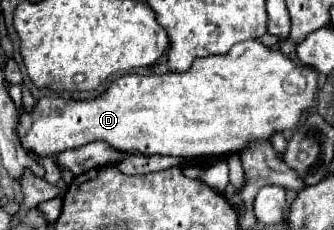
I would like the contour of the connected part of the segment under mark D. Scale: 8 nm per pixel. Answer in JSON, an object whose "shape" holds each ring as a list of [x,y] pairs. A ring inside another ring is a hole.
{"shape":[[[251,39],[251,41],[241,41],[239,45],[233,45],[231,51],[227,51],[225,55],[211,55],[211,57],[205,57],[205,59],[195,59],[193,65],[183,73],[169,71],[169,73],[163,73],[163,75],[121,75],[95,99],[83,99],[81,101],[81,99],[65,99],[61,95],[45,95],[35,103],[33,113],[29,113],[25,107],[21,107],[19,123],[17,123],[17,137],[19,137],[19,143],[23,145],[25,151],[31,151],[39,157],[45,157],[45,155],[51,157],[55,153],[61,153],[61,151],[67,151],[67,149],[77,149],[77,147],[83,147],[83,145],[93,143],[93,141],[105,141],[113,149],[123,151],[123,153],[131,153],[131,155],[171,155],[171,157],[185,157],[185,159],[207,157],[207,155],[219,157],[219,155],[229,155],[233,151],[241,151],[249,141],[269,139],[277,131],[287,131],[287,129],[297,127],[301,115],[313,103],[315,89],[317,89],[317,73],[311,67],[299,67],[291,59],[287,59],[281,51],[269,51],[261,41]]]}

